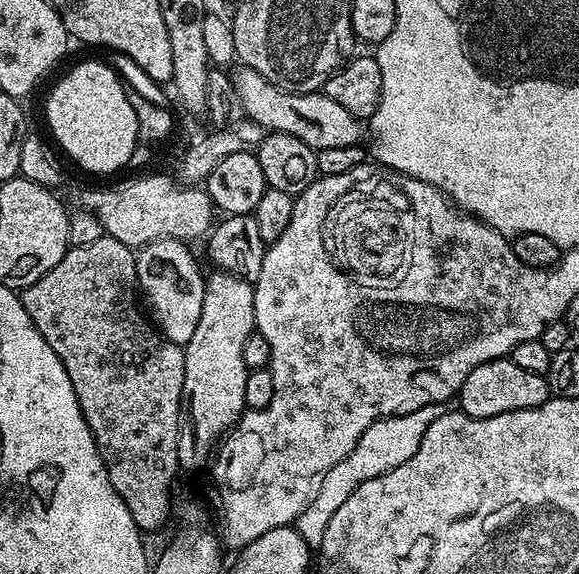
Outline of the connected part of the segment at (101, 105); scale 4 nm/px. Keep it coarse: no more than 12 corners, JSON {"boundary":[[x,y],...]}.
{"boundary":[[102,61],[46,97],[49,136],[90,173],[139,148],[136,111]]}

